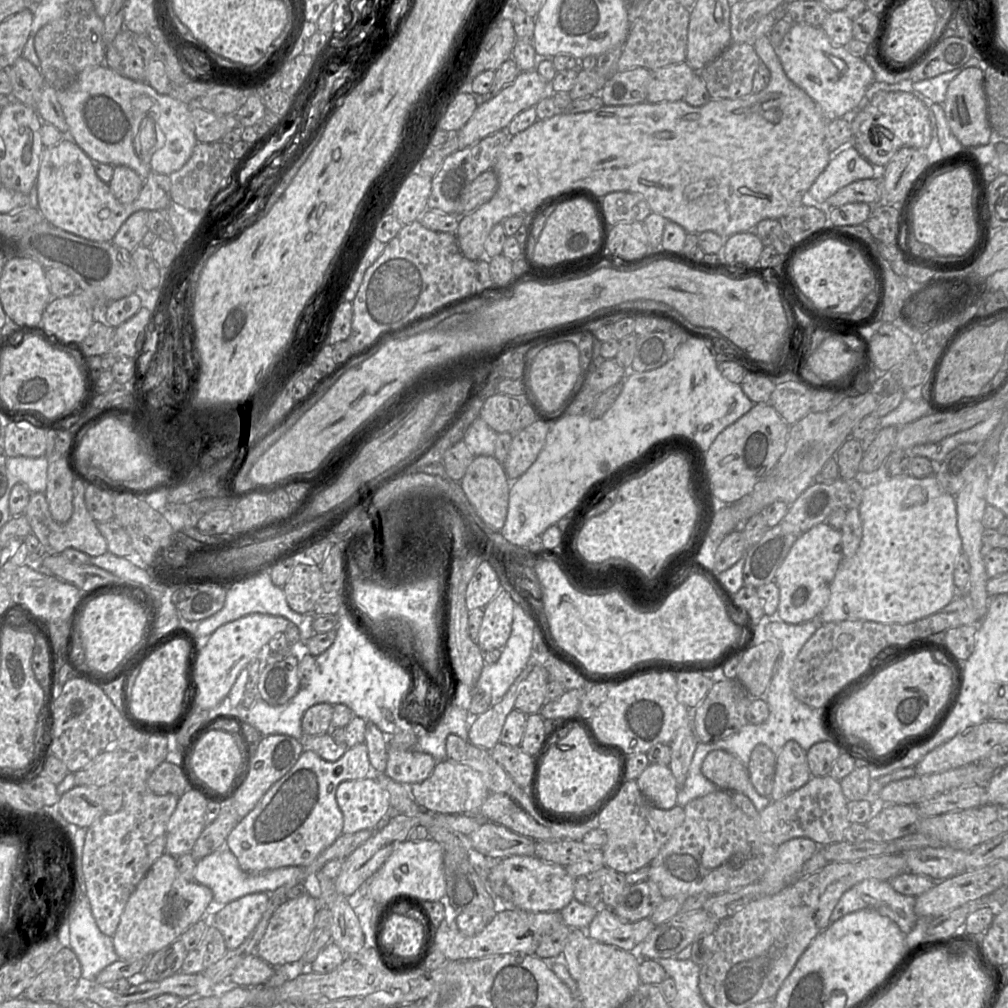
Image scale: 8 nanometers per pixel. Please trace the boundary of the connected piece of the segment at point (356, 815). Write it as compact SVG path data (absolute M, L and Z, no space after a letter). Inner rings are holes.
M371 774L361 780L341 782L336 790L336 800L343 814L342 834L353 834L364 829L378 829L390 815L388 791Z

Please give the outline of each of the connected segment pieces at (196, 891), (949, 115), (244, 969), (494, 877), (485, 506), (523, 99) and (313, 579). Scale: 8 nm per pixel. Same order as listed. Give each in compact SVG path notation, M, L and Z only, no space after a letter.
M164 853L152 865L131 894L121 915L116 932L112 936L118 960L149 958L175 940L190 926L204 919L213 910L213 892L205 885L185 880L176 866L176 858Z
M980 68L964 69L949 83L942 104L952 134L964 147L986 145L990 139L992 128L988 121L983 82L984 73Z
M256 954L246 956L229 977L238 986L264 986L275 969Z
M510 856L491 864L488 883L505 882L512 891L516 909L531 912L560 912L574 899L575 879L563 866L548 863L536 856Z
M477 456L460 485L476 515L492 530L500 532L507 511L511 481L494 456Z
M534 70L520 72L515 80L505 85L498 94L478 105L470 119L457 132L459 149L471 146L499 130L506 130L512 119L520 112L535 107L549 94L549 84Z
M297 564L283 587L292 610L312 614L315 604L325 593L321 582L320 565Z

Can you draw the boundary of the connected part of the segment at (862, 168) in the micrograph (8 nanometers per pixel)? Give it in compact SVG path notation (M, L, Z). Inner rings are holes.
M849 144L832 155L824 171L807 191L807 199L812 203L824 206L826 200L841 188L858 180L878 177L878 171L877 168L859 154L852 144Z

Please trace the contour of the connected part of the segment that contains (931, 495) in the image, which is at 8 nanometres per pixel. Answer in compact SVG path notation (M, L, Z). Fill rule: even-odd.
M935 474L925 478L912 475L895 476L864 489L863 498L858 508L862 522L862 539L854 556L844 558L840 562L835 577L830 585L830 597L827 606L819 615L822 623L840 621L874 621L884 624L907 624L928 617L948 605L956 596L954 585L954 569L959 555L962 553L962 540L957 528L957 512L955 496L943 491Z

